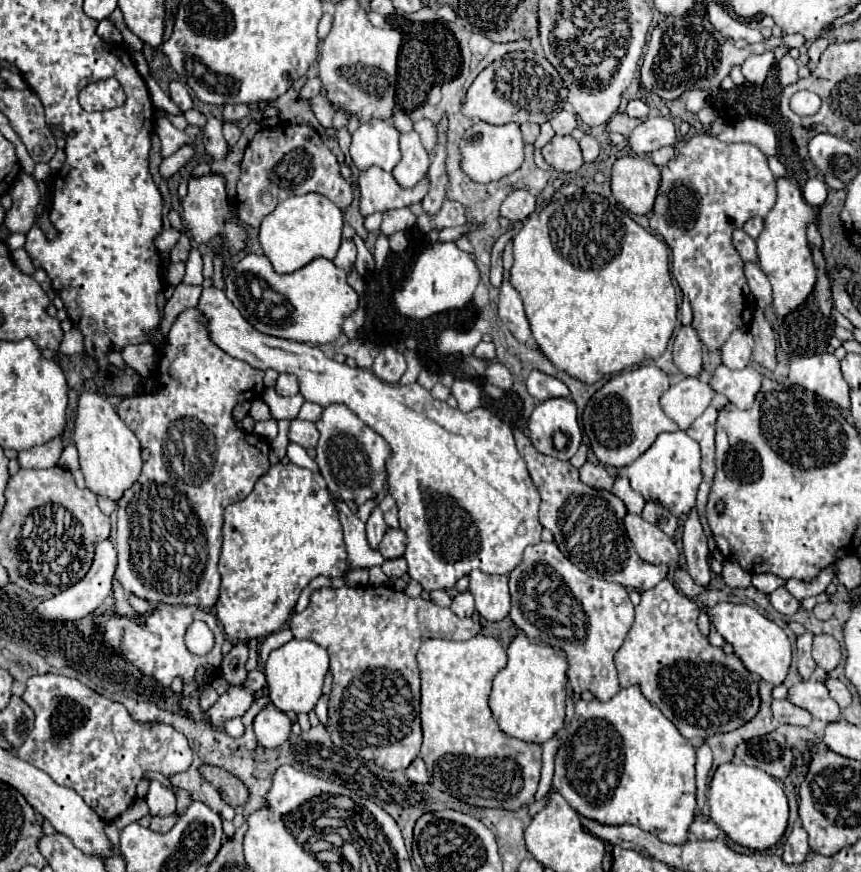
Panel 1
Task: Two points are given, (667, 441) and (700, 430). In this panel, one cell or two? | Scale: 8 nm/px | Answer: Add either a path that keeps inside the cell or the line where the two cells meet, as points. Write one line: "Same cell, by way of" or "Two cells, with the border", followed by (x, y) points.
Two cells, with the border (686, 431), (686, 434), (700, 445), (701, 450), (700, 466), (703, 478), (702, 483), (698, 486), (695, 507)

